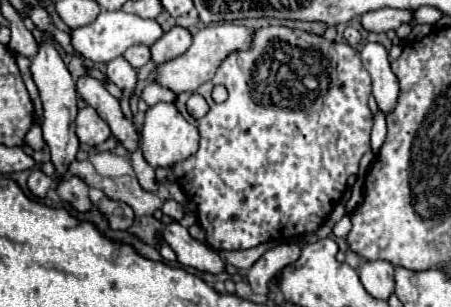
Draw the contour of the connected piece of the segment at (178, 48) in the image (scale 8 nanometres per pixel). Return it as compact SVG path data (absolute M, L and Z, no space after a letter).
M175 25L161 39L157 39L157 43L151 45L151 59L155 63L171 61L189 49L191 39L193 39L193 35L189 33L189 29Z

